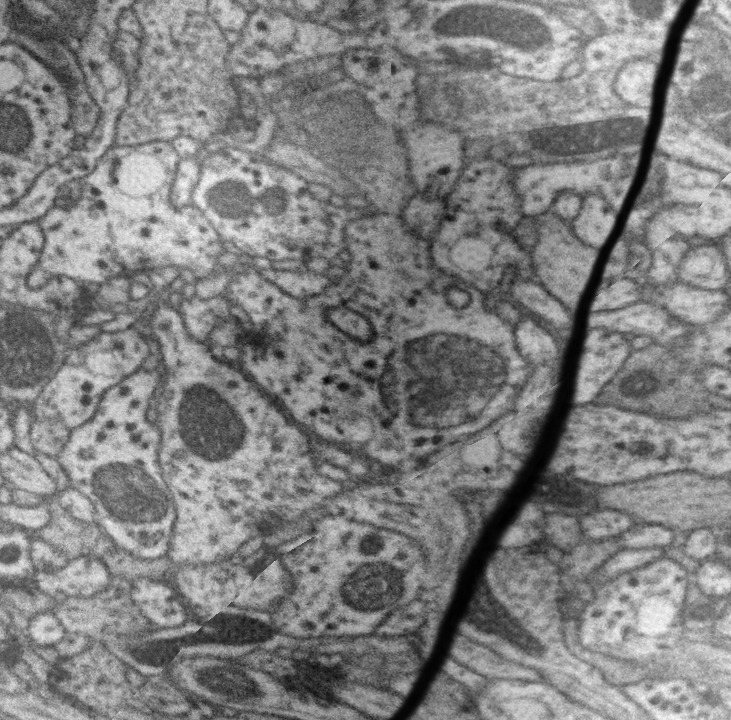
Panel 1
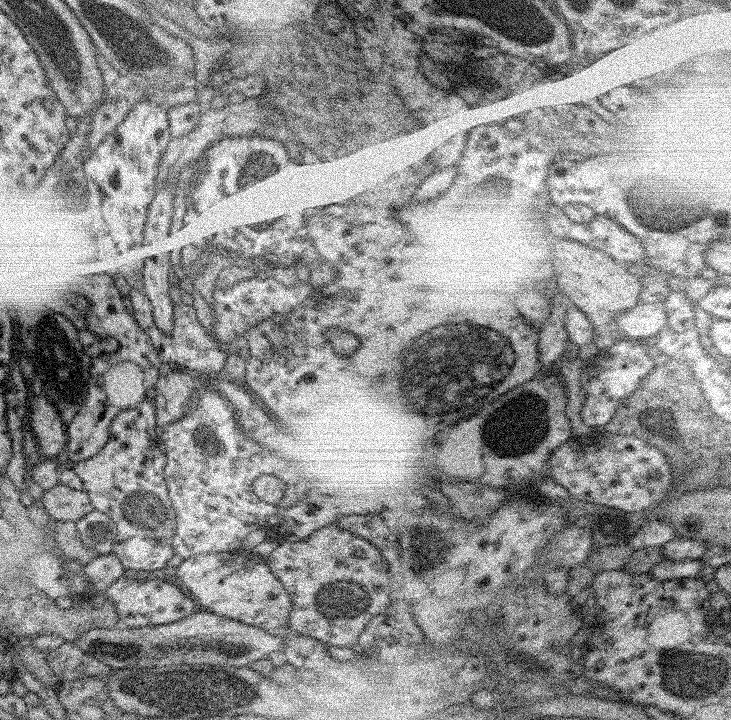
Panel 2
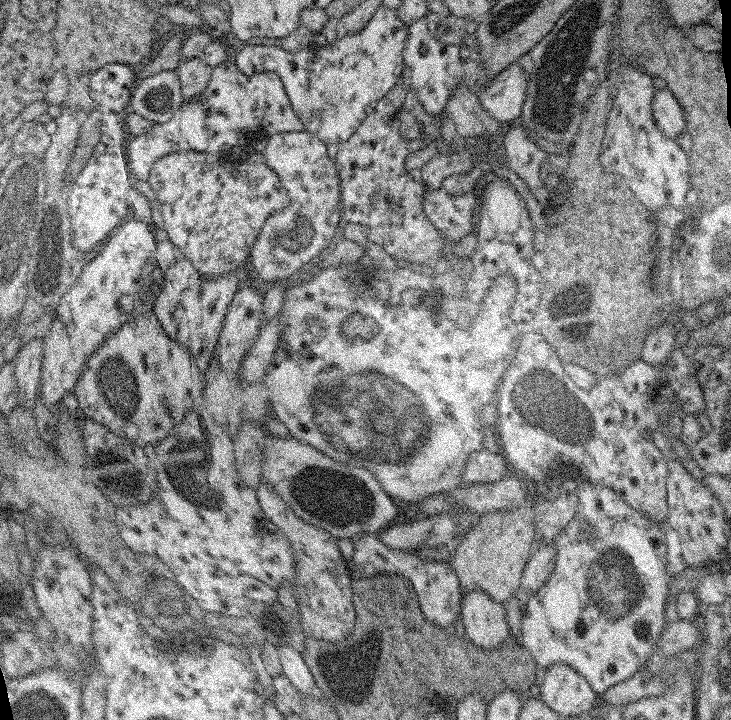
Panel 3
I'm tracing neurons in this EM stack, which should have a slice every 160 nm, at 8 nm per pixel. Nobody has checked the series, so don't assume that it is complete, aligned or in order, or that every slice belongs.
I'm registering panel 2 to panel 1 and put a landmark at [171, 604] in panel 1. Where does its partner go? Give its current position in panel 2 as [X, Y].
[176, 604]

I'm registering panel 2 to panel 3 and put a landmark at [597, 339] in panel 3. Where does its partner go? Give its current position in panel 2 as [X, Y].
[410, 122]

